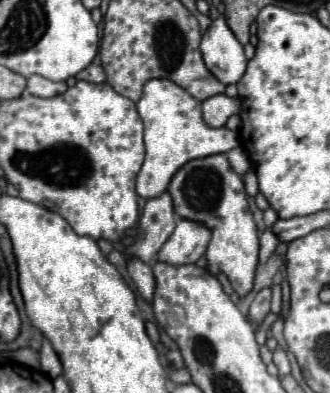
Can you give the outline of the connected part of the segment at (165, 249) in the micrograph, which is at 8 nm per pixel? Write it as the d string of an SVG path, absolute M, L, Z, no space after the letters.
M178 219L178 225L172 237L162 245L156 259L170 265L196 263L206 253L210 237L212 237L212 231L204 227L204 223Z

